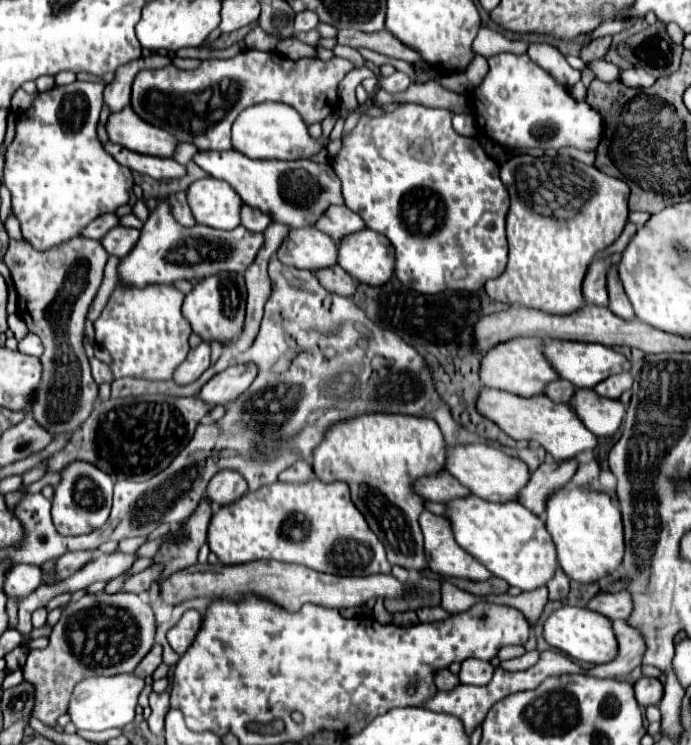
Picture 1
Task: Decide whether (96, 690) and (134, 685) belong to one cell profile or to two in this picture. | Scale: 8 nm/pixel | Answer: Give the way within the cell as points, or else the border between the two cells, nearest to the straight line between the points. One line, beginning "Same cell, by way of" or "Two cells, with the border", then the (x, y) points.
Same cell, by way of (122, 697)

